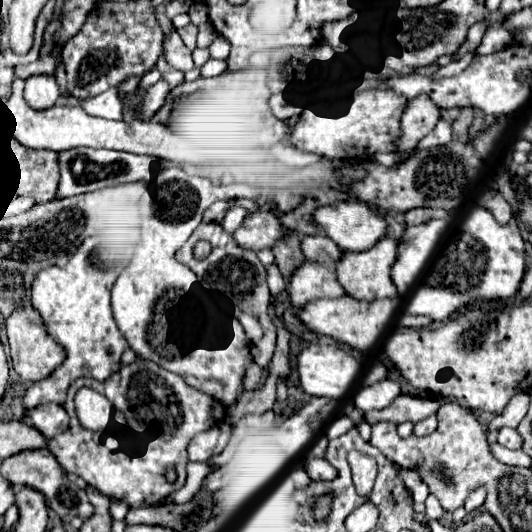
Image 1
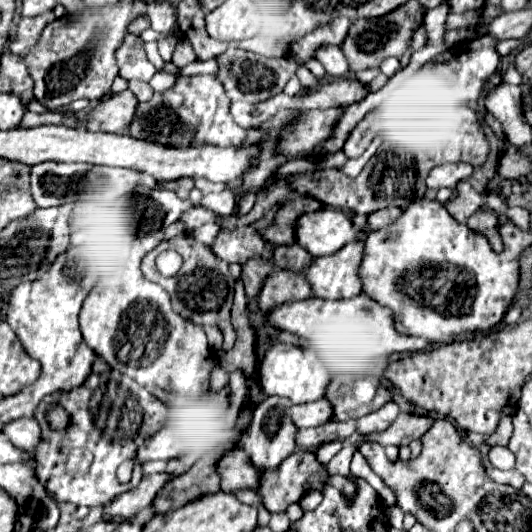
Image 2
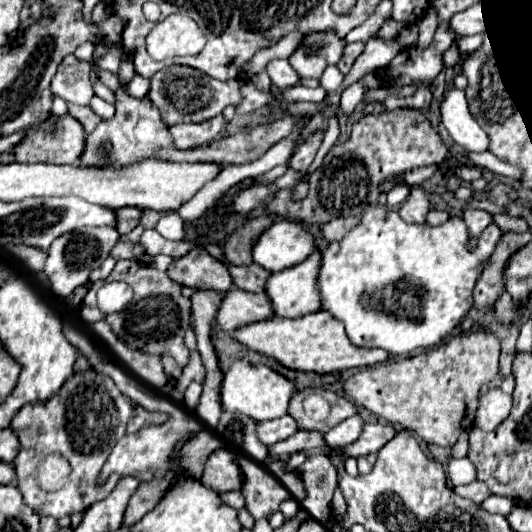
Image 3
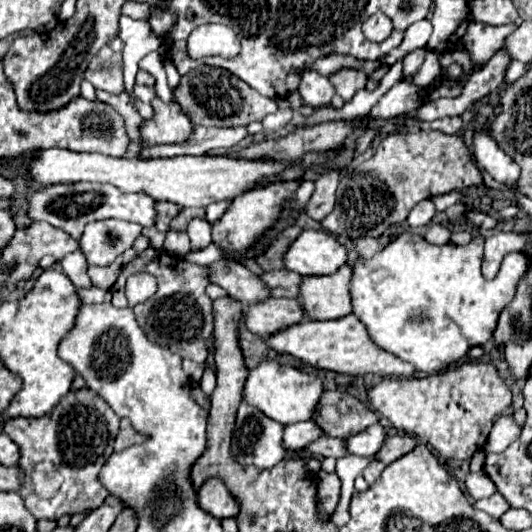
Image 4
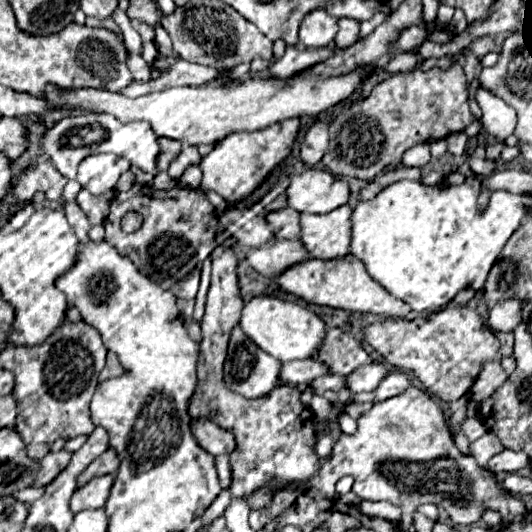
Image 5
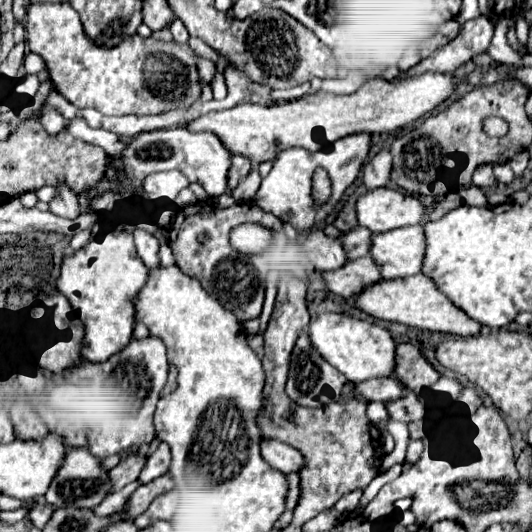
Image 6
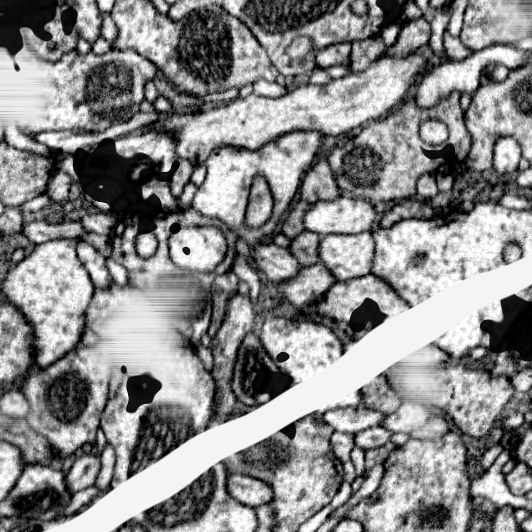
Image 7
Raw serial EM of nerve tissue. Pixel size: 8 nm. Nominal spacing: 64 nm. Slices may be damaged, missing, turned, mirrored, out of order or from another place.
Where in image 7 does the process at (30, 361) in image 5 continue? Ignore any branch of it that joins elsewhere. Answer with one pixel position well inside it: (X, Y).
(66, 403)

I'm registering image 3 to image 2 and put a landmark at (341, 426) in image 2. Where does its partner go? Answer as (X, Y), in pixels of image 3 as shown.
(299, 441)

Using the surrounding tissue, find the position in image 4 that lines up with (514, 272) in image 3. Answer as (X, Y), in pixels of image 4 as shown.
(530, 303)

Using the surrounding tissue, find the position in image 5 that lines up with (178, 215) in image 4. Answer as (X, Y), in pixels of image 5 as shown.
(172, 149)

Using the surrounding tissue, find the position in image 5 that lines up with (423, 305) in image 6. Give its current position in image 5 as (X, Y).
(360, 287)

